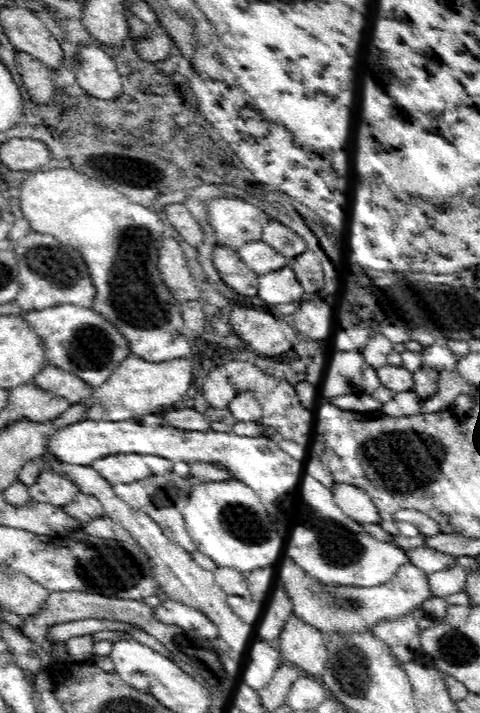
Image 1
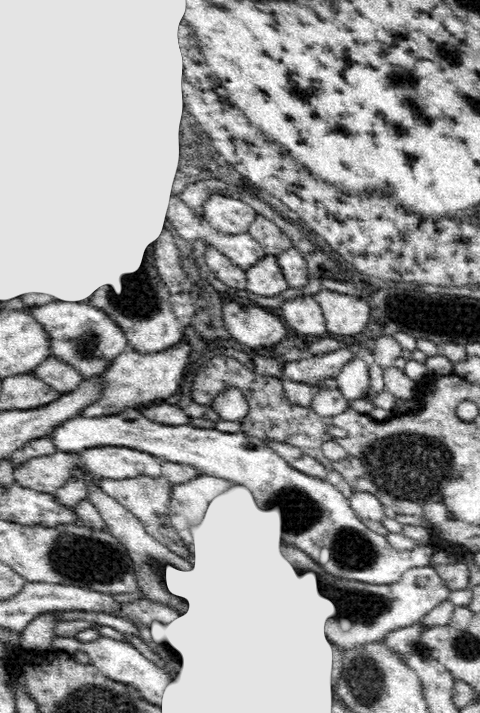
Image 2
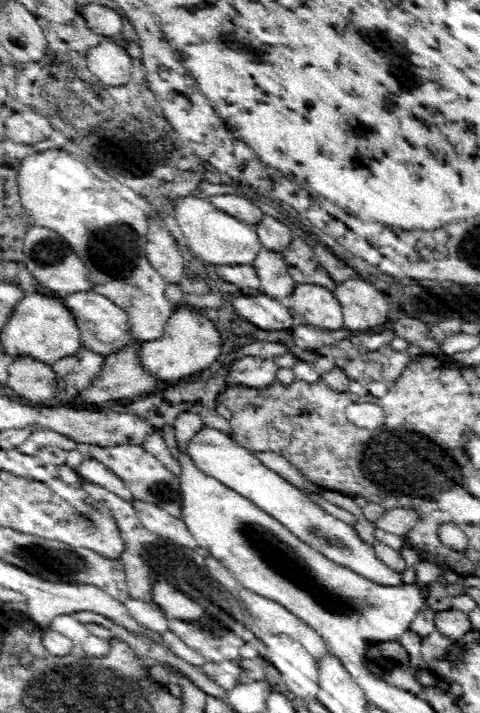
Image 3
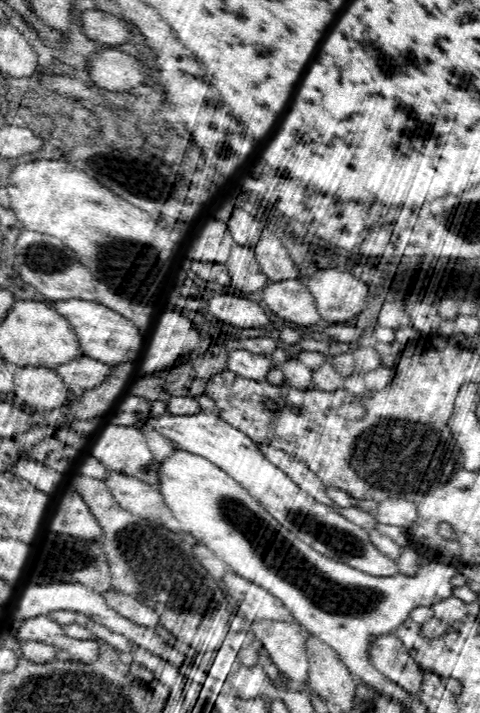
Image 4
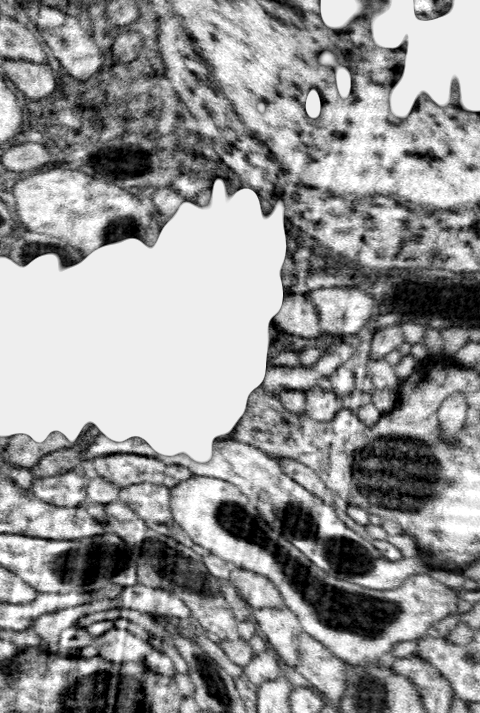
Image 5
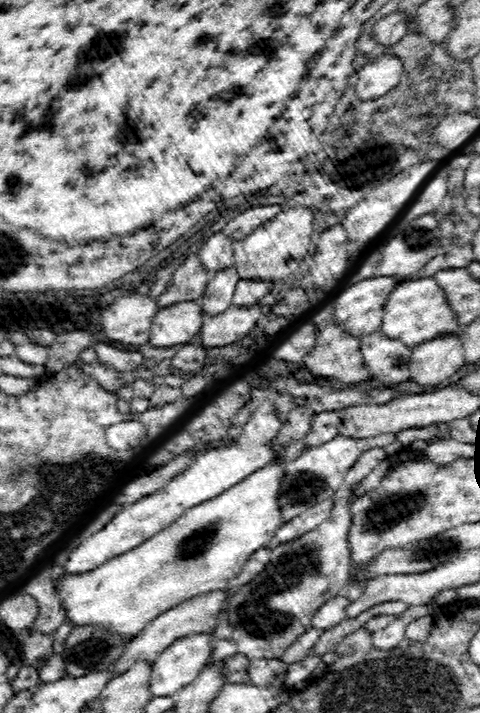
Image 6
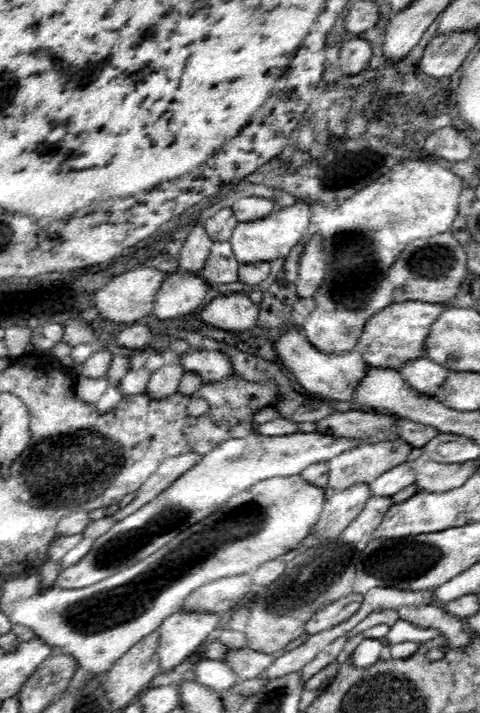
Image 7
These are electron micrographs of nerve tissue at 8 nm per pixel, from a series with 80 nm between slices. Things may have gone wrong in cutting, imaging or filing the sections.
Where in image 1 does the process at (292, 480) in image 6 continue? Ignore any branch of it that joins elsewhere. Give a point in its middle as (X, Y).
(120, 469)

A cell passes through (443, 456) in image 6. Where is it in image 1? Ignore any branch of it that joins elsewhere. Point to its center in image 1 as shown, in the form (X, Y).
(54, 489)

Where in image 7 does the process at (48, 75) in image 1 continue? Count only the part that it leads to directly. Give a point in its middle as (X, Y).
(442, 55)

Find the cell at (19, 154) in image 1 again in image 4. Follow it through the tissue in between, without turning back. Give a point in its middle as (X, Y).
(12, 141)

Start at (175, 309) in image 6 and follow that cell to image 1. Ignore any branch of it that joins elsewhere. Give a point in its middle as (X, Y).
(316, 319)

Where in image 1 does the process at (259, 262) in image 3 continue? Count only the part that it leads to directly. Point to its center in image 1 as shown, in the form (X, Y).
(281, 287)

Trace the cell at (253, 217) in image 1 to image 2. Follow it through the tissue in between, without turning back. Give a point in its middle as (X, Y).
(229, 215)

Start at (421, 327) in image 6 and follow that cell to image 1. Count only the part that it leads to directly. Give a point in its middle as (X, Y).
(4, 350)

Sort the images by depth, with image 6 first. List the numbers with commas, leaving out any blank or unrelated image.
6, 3, 4, 7, 5, 2, 1

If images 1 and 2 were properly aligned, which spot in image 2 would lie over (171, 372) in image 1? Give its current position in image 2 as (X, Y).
(161, 368)

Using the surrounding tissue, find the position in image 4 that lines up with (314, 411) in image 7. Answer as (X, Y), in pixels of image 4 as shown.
(158, 389)

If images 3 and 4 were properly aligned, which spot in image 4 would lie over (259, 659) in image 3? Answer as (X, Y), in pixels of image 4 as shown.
(248, 651)

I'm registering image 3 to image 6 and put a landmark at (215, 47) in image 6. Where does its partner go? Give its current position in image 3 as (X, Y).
(268, 42)

